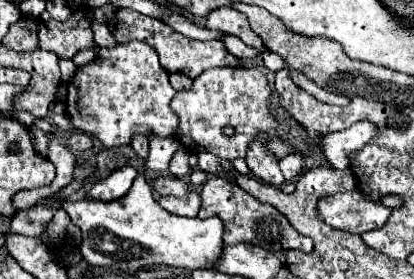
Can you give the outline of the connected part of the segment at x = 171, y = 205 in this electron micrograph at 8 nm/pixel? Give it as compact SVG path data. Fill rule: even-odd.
M189 191L185 197L161 197L159 205L173 215L197 217L199 205L201 205L201 195L195 191Z

